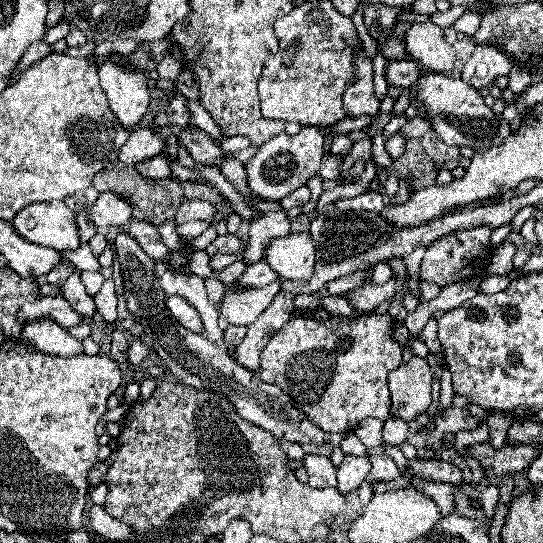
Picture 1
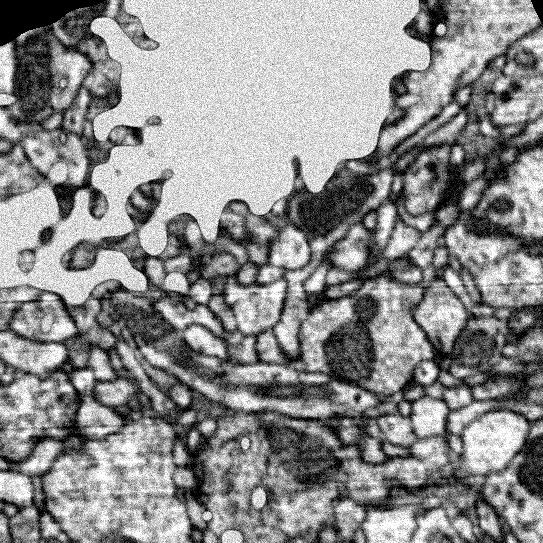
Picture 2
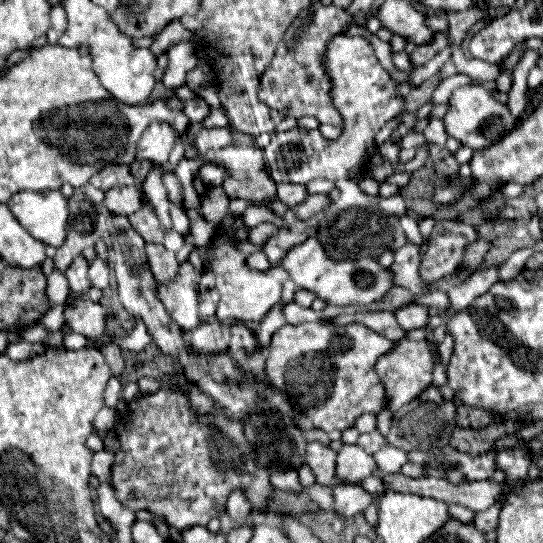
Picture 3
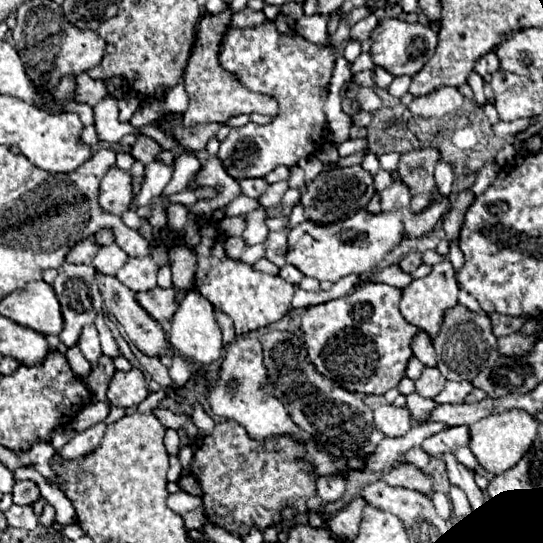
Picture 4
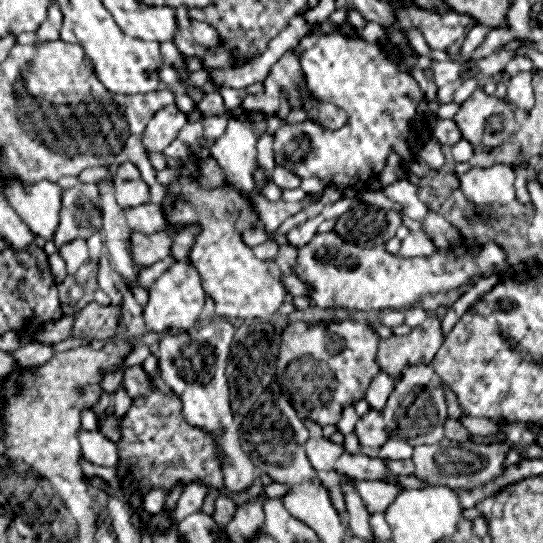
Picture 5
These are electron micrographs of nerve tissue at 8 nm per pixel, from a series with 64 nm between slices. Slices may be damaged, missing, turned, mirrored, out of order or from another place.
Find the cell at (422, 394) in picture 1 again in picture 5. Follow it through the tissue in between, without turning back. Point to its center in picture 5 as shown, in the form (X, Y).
(395, 353)

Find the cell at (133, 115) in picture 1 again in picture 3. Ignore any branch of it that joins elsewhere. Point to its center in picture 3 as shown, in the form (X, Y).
(128, 74)

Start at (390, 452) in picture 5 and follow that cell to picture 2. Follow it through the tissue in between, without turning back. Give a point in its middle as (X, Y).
(456, 399)

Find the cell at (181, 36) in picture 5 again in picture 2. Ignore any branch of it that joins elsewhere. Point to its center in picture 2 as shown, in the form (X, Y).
(74, 118)

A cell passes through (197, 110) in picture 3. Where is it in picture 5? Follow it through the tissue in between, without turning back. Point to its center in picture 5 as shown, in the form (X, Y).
(213, 105)

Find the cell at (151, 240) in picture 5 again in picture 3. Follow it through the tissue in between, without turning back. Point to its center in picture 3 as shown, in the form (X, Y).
(163, 264)

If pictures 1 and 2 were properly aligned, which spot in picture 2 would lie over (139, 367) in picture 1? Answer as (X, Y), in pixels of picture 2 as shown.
(191, 414)

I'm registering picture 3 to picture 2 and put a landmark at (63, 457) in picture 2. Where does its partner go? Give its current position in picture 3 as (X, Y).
(5, 353)

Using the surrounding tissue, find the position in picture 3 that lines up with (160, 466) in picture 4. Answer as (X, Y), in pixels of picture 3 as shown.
(92, 405)

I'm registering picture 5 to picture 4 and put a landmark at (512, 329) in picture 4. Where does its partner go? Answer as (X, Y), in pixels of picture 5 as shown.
(469, 421)

